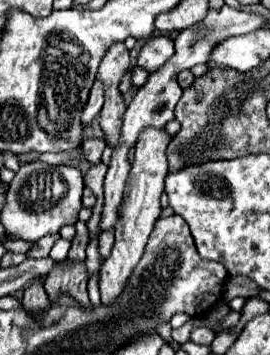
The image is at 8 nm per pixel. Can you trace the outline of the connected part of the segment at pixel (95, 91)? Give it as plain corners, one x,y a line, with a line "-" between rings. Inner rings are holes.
95,82
91,88
91,94
89,94
89,100
81,112
81,124
89,126
95,120
95,116
99,116
101,108
103,108
103,84

